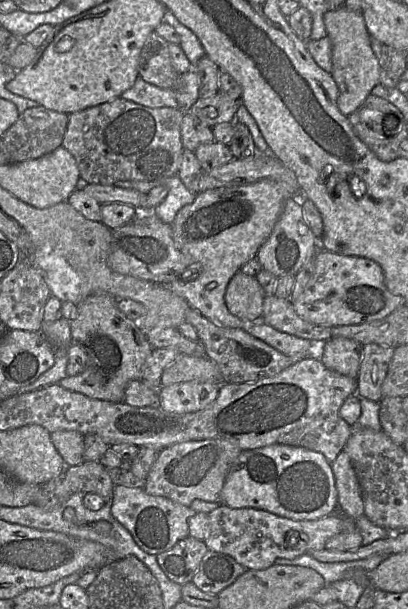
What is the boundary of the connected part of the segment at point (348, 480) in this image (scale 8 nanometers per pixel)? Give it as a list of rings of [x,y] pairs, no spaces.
[[[345,450],[331,463],[331,468],[338,493],[338,511],[350,519],[359,518],[364,513],[362,492],[351,459]]]

